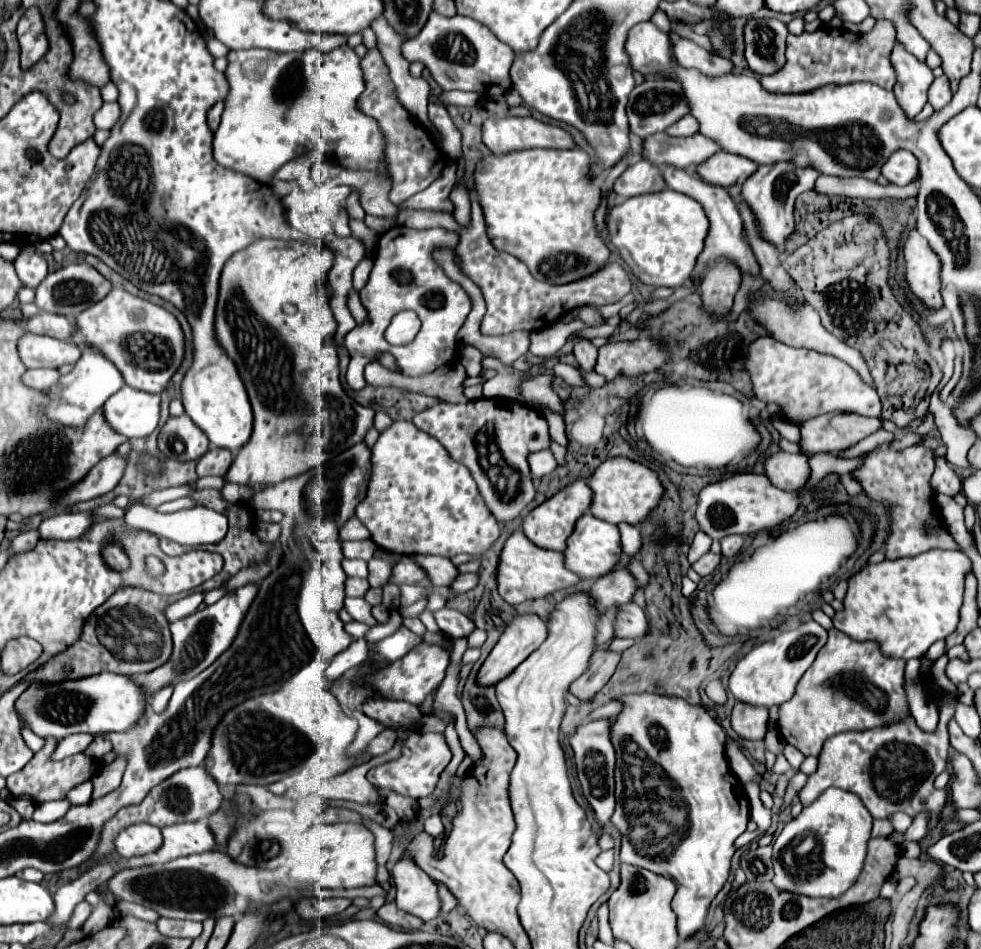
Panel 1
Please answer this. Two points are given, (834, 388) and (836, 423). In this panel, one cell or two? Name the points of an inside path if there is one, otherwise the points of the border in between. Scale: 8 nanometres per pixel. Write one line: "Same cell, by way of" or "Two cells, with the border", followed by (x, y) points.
Two cells, with the border (800, 425), (812, 418), (816, 418), (816, 416), (829, 413), (852, 413), (868, 418), (881, 417)

